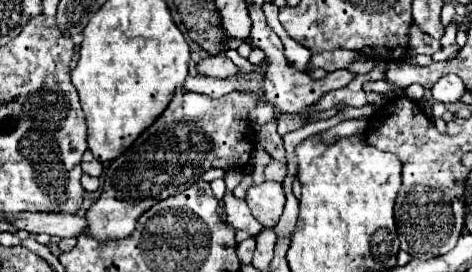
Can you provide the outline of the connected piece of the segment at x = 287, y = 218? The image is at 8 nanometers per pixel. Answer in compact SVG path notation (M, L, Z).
M285 189L285 195L287 195L287 205L285 205L285 211L283 211L283 215L279 217L277 227L273 229L273 231L277 233L277 239L287 239L287 237L295 231L295 225L297 225L299 201L297 201L297 199L295 199L295 195L291 193L291 189Z

